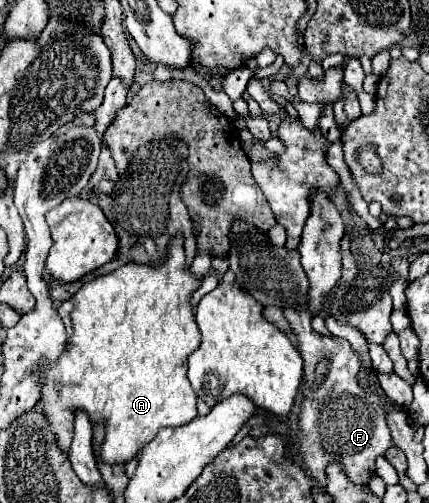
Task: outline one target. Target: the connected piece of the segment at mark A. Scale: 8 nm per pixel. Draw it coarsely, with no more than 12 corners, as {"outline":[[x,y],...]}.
{"outline":[[175,236],[57,308],[39,408],[111,466],[197,416],[187,356],[201,282]]}

